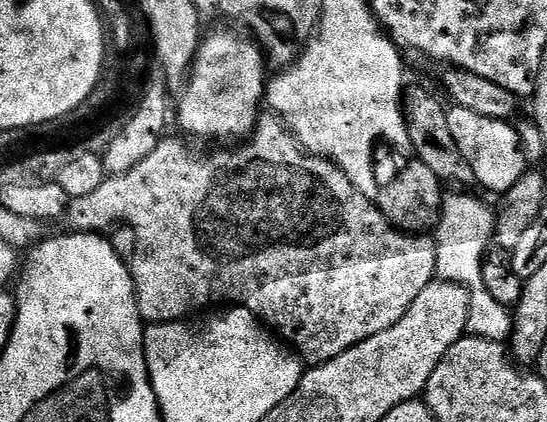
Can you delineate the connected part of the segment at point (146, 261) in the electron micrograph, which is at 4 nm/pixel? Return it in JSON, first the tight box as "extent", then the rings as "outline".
{"extent":[65,113,437,365],"outline":[[[274,113],[260,114],[255,130],[246,141],[240,142],[232,151],[215,151],[212,155],[195,155],[191,147],[186,147],[179,139],[164,138],[163,142],[141,161],[129,173],[108,175],[103,184],[85,197],[71,200],[67,207],[65,223],[75,233],[105,233],[117,228],[120,224],[127,224],[136,231],[136,255],[129,262],[131,268],[131,282],[133,284],[133,298],[139,306],[140,320],[148,324],[178,323],[186,320],[194,311],[206,312],[208,309],[218,308],[220,305],[234,305],[249,309],[258,317],[264,327],[270,329],[284,344],[290,345],[295,354],[307,365],[327,363],[333,357],[341,357],[349,349],[353,349],[361,341],[369,337],[377,337],[377,333],[385,333],[401,317],[405,317],[407,310],[421,297],[421,289],[425,289],[436,278],[437,249],[434,238],[430,234],[408,235],[396,231],[387,218],[382,215],[376,200],[365,197],[345,177],[345,173],[330,159],[323,159],[319,155],[308,155],[295,141],[295,136],[287,129],[287,124]]]}

